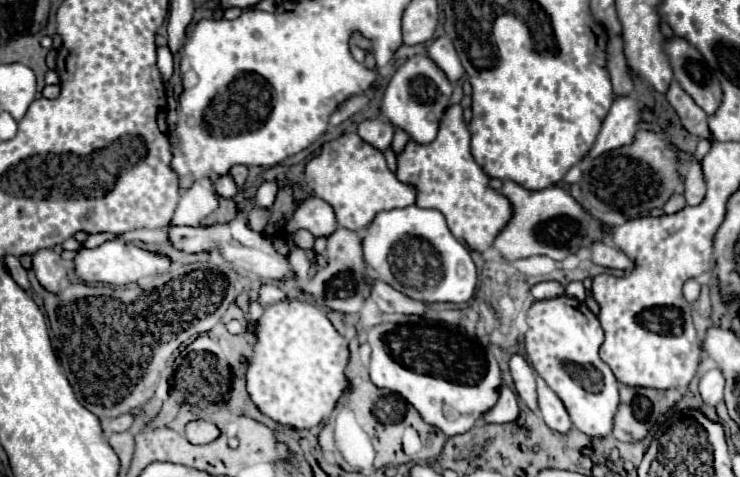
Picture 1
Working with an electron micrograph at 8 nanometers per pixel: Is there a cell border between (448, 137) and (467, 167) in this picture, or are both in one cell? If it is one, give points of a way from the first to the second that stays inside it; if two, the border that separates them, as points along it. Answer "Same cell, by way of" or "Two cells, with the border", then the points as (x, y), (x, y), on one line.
Same cell, by way of (462, 165)

